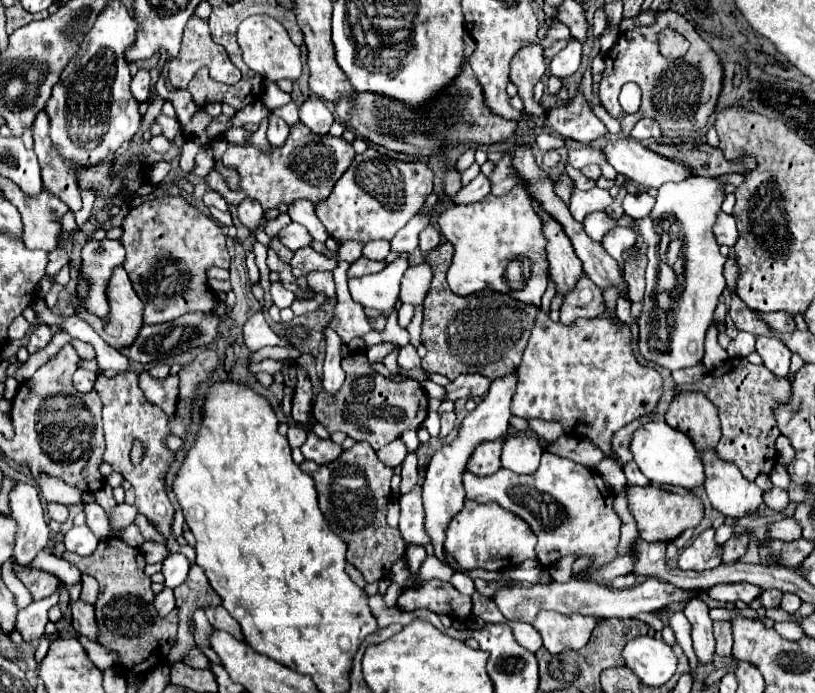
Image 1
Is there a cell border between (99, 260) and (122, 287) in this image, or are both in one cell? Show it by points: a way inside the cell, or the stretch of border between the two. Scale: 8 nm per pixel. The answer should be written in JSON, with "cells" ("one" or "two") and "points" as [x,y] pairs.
{"cells":"two","points":[[84,309],[89,311],[91,315],[99,316],[99,319],[107,317],[109,310],[107,285],[111,281],[111,273],[117,267],[123,266]]}

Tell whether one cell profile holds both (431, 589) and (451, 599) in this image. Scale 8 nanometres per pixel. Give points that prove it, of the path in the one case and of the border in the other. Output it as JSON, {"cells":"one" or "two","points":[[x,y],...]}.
{"cells":"one","points":[[439,597]]}

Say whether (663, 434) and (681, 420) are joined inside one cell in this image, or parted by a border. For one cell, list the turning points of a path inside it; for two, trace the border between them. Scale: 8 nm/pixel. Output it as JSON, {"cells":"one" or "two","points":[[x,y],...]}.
{"cells":"two","points":[[663,417],[672,428],[689,436],[694,446],[701,453]]}

